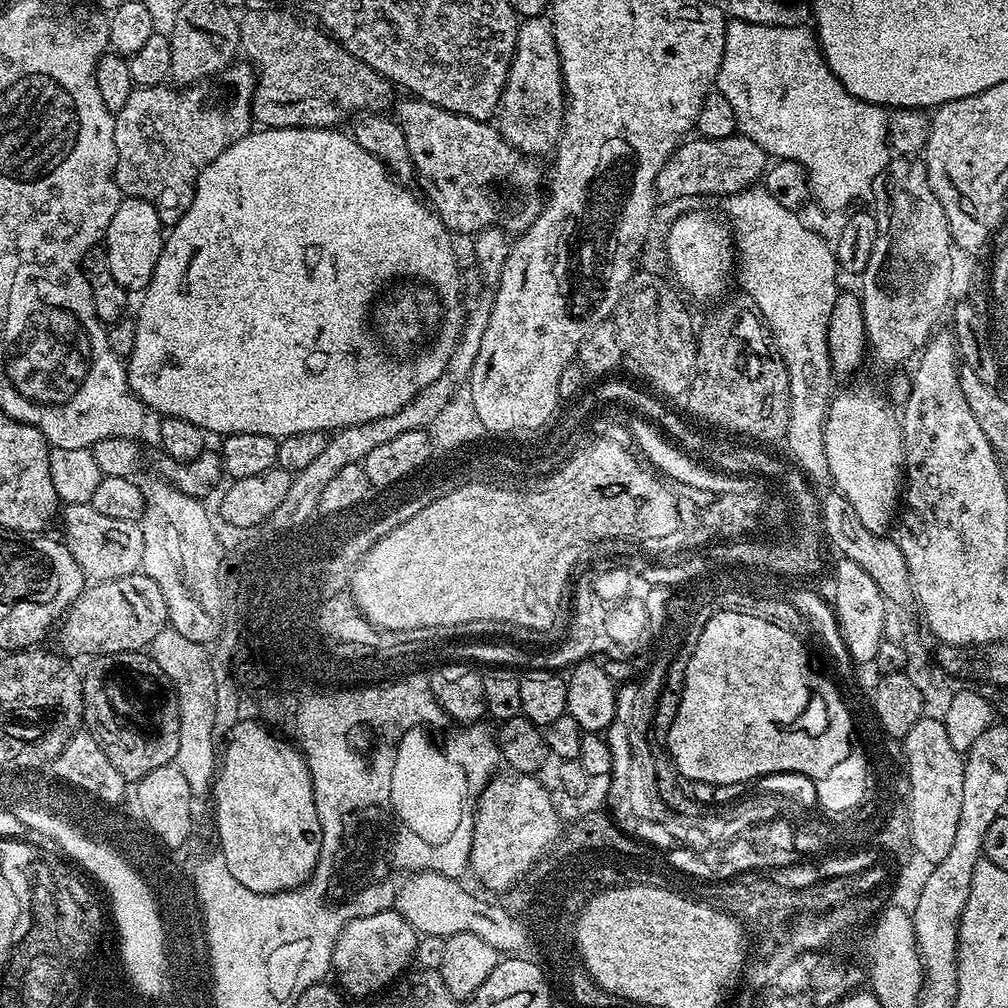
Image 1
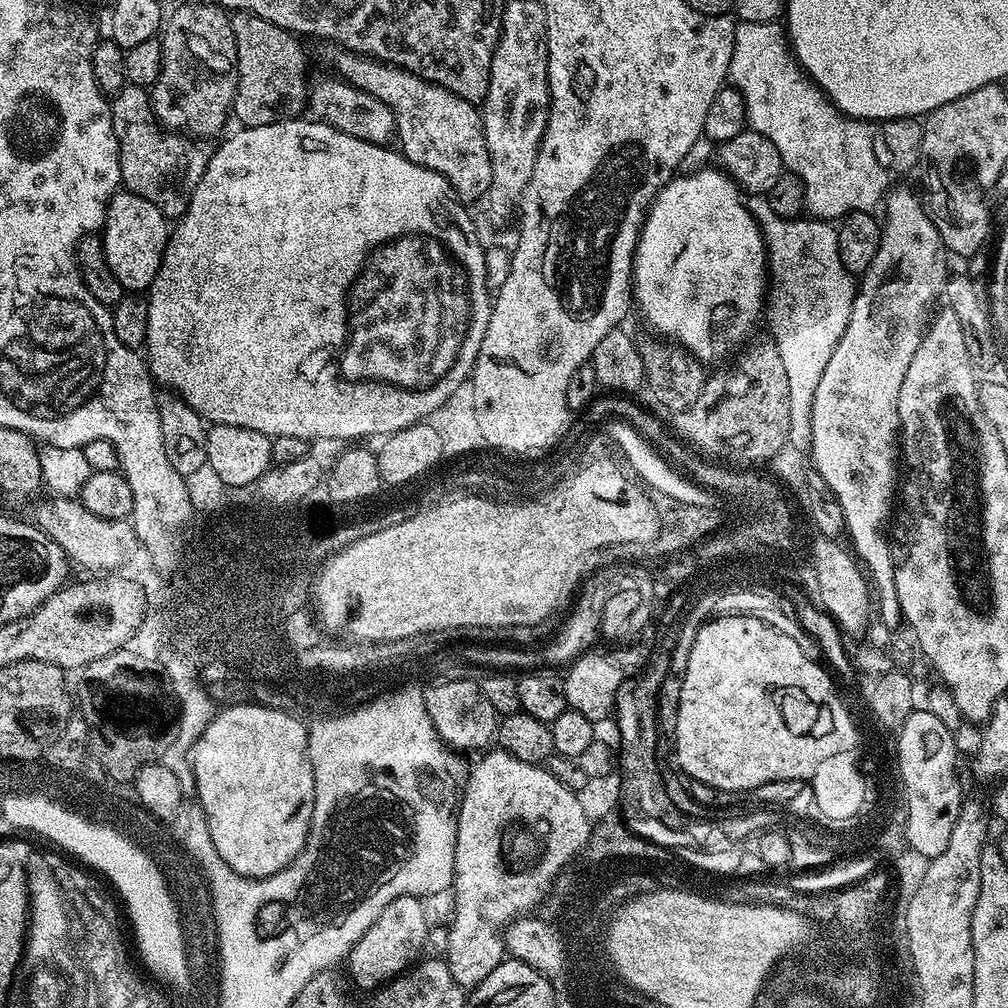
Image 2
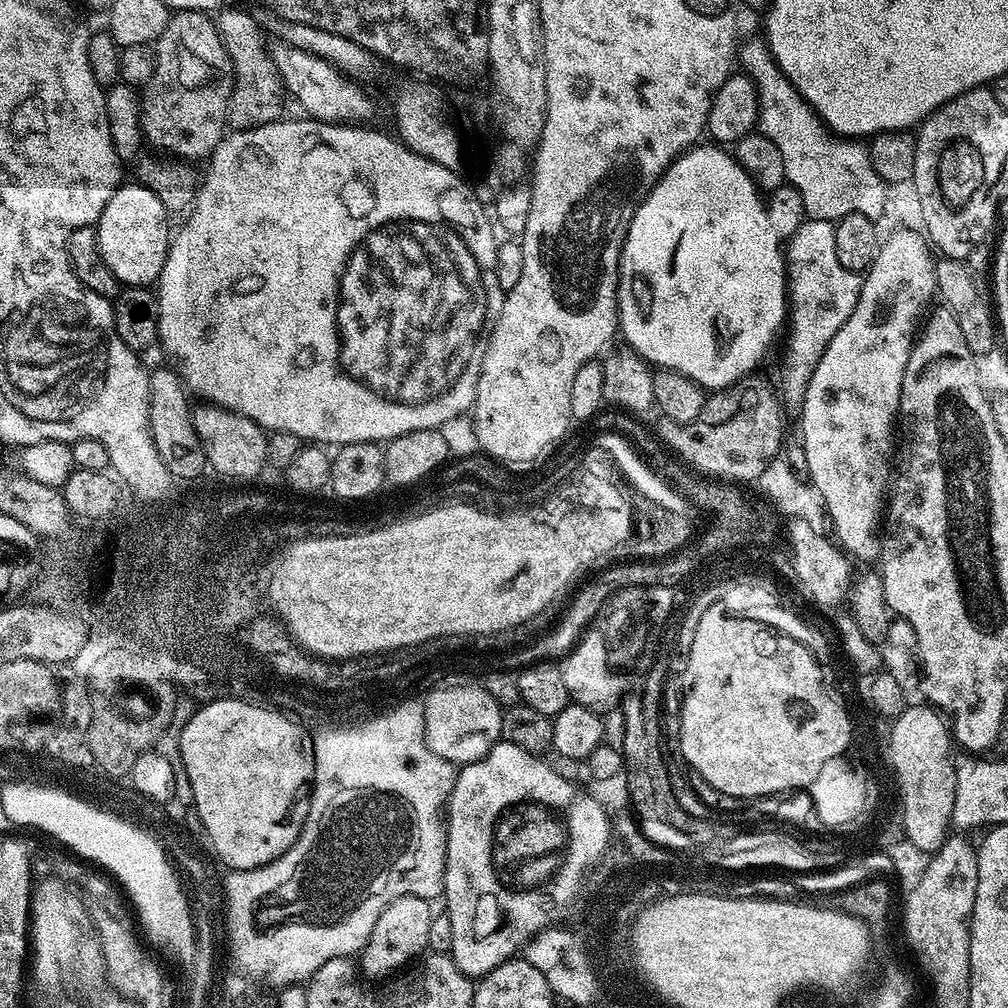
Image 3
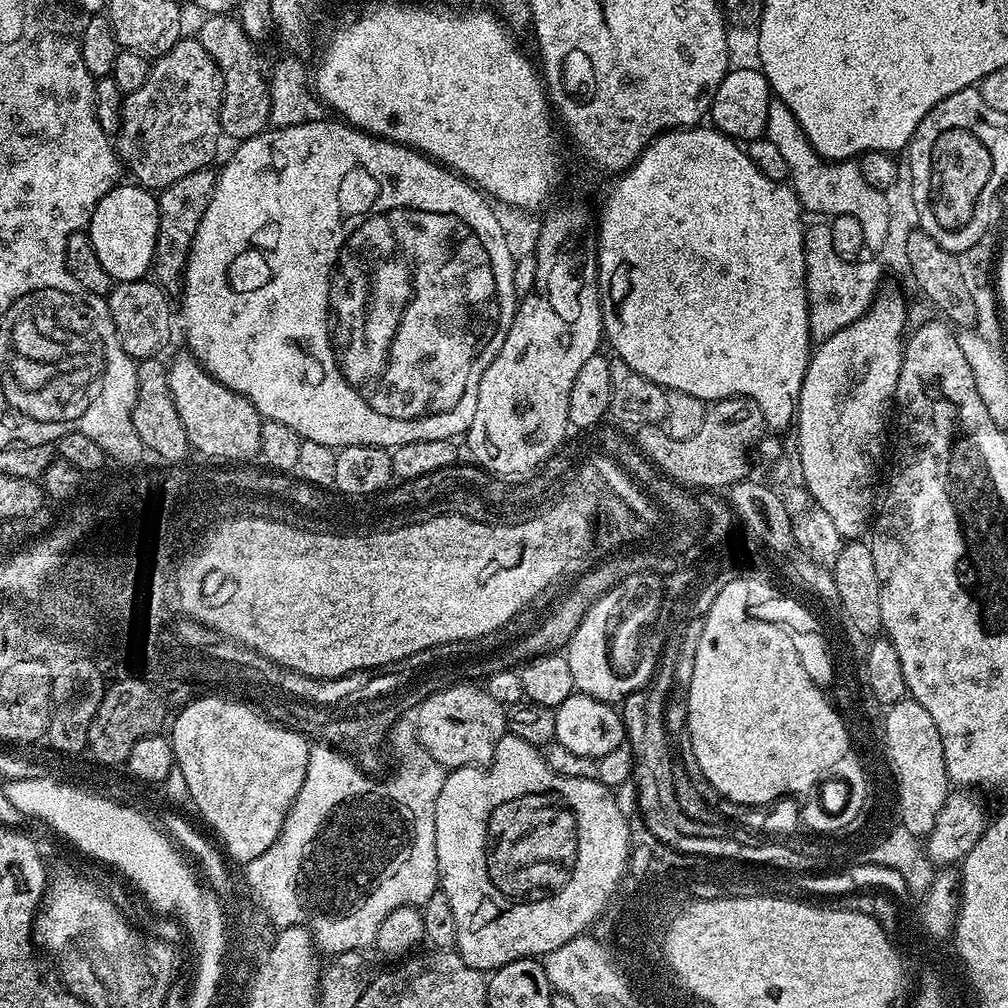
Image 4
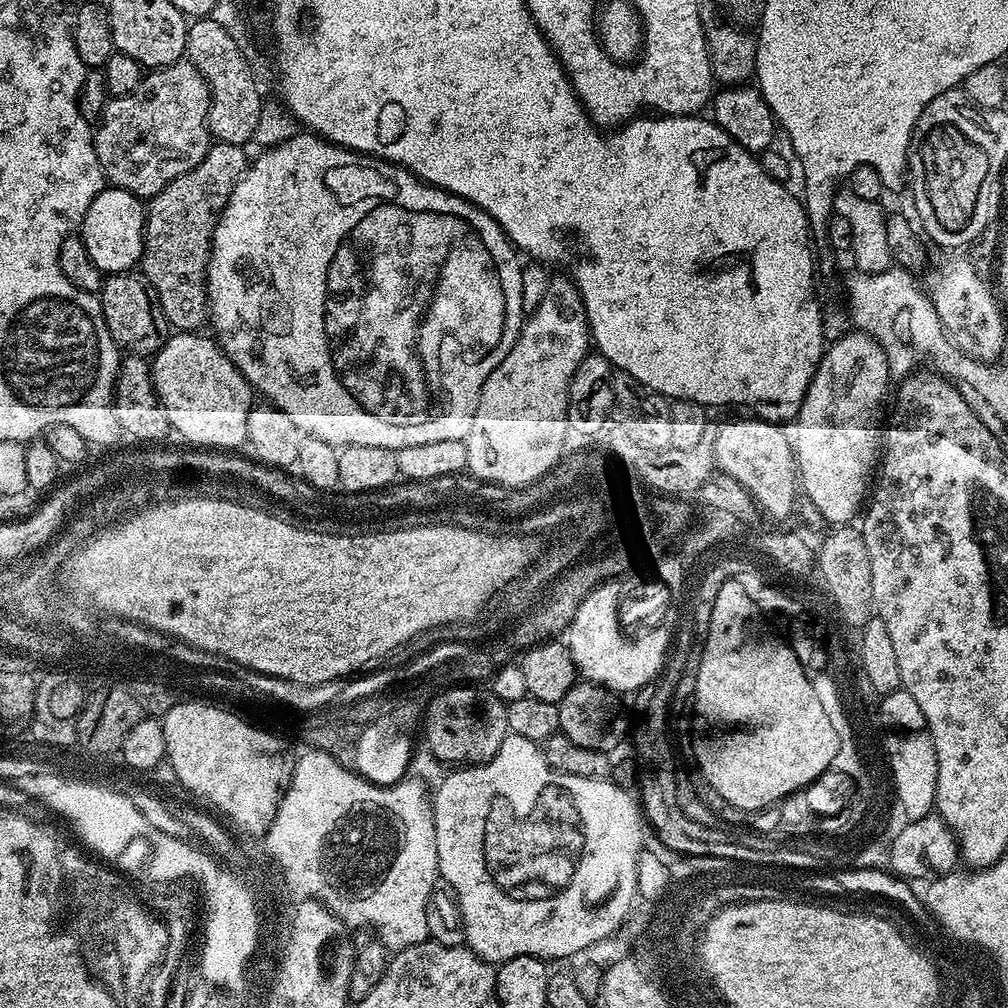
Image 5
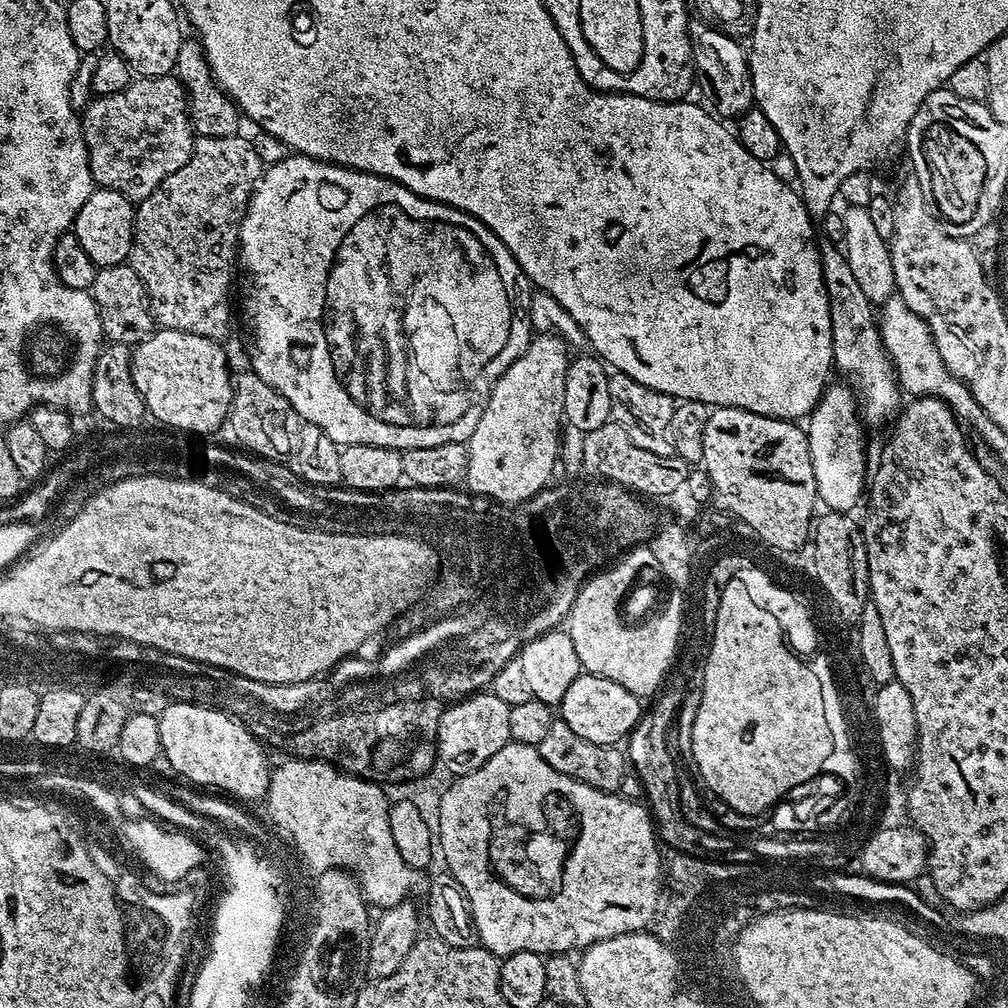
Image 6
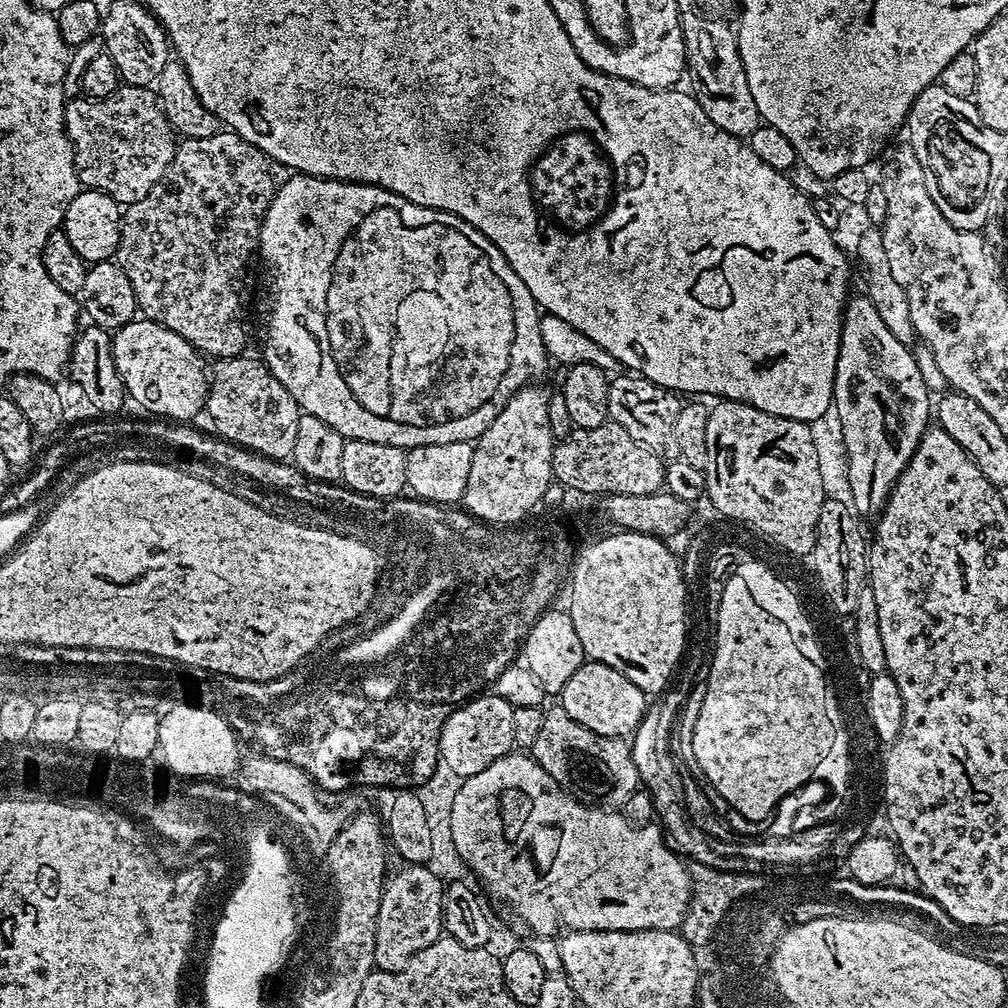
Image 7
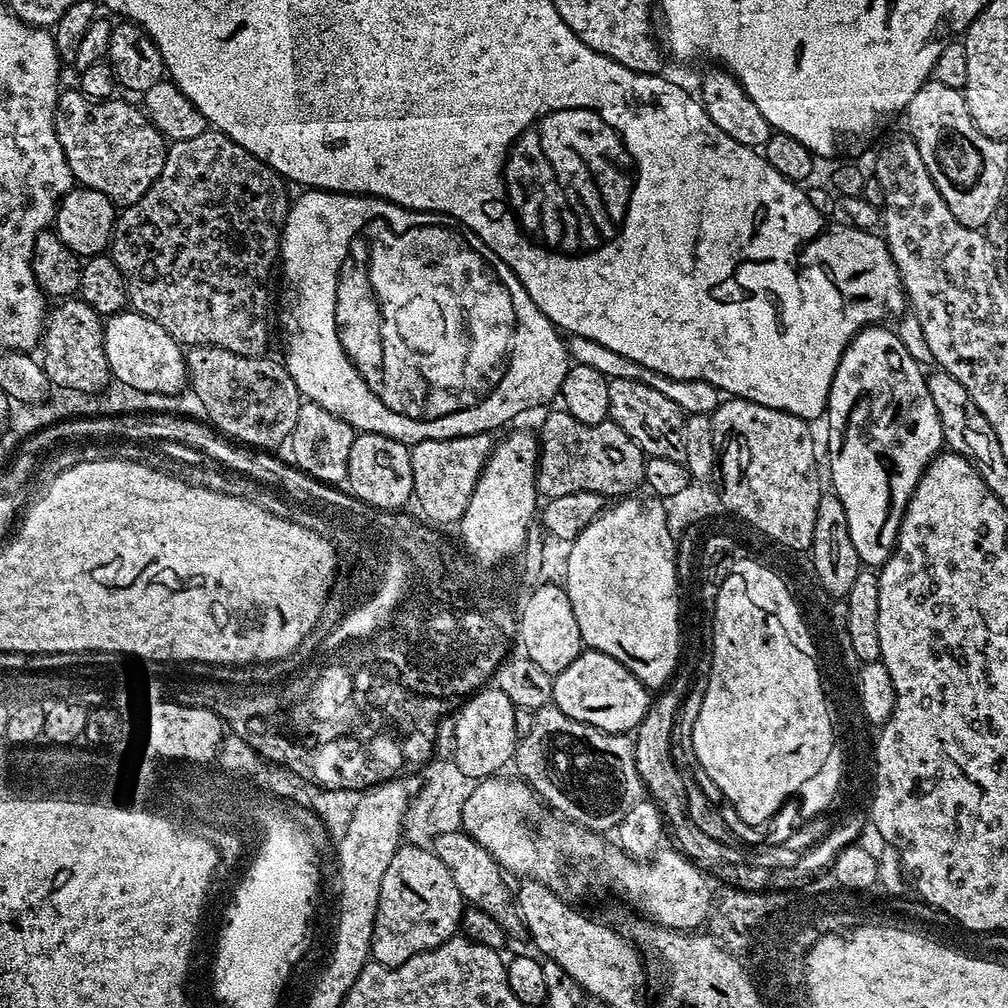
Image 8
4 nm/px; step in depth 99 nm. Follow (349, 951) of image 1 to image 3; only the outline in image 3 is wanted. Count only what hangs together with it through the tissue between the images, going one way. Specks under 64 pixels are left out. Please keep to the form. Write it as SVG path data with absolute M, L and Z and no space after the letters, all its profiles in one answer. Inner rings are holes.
M417 896L394 898L394 902L390 902L390 906L386 906L386 910L382 910L378 922L374 922L374 930L370 934L366 946L358 954L359 971L363 975L365 972L366 975L383 981L385 978L399 973L405 966L411 965L428 948L430 922L434 915L432 907L433 905L429 901Z

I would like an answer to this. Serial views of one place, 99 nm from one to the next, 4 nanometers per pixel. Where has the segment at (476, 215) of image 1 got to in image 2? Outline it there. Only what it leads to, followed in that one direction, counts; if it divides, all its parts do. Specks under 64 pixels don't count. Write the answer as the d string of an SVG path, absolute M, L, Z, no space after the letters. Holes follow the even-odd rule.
M331 42L321 43L319 47L321 58L330 67L336 68L335 75L339 79L374 94L374 98L390 106L396 123L395 139L400 140L398 148L405 158L445 176L453 193L465 202L476 200L479 196L481 199L487 193L492 185L492 167L477 105L397 64L387 64L375 56L363 56Z

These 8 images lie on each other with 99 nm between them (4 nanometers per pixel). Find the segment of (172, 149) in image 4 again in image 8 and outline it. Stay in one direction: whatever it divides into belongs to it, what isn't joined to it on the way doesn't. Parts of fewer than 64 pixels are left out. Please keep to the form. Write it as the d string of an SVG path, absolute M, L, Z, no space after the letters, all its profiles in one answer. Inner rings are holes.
M79 90L61 91L54 130L77 185L106 194L117 206L138 202L162 174L166 141L139 107L121 98L86 100Z

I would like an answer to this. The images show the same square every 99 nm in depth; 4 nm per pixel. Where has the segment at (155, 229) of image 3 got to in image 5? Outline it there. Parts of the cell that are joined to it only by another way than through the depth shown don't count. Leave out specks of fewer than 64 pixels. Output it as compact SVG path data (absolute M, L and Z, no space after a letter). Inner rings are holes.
M106 186L90 202L78 234L86 242L86 250L90 250L90 258L94 258L94 266L100 272L131 272L143 261L145 215L145 201L121 188Z

